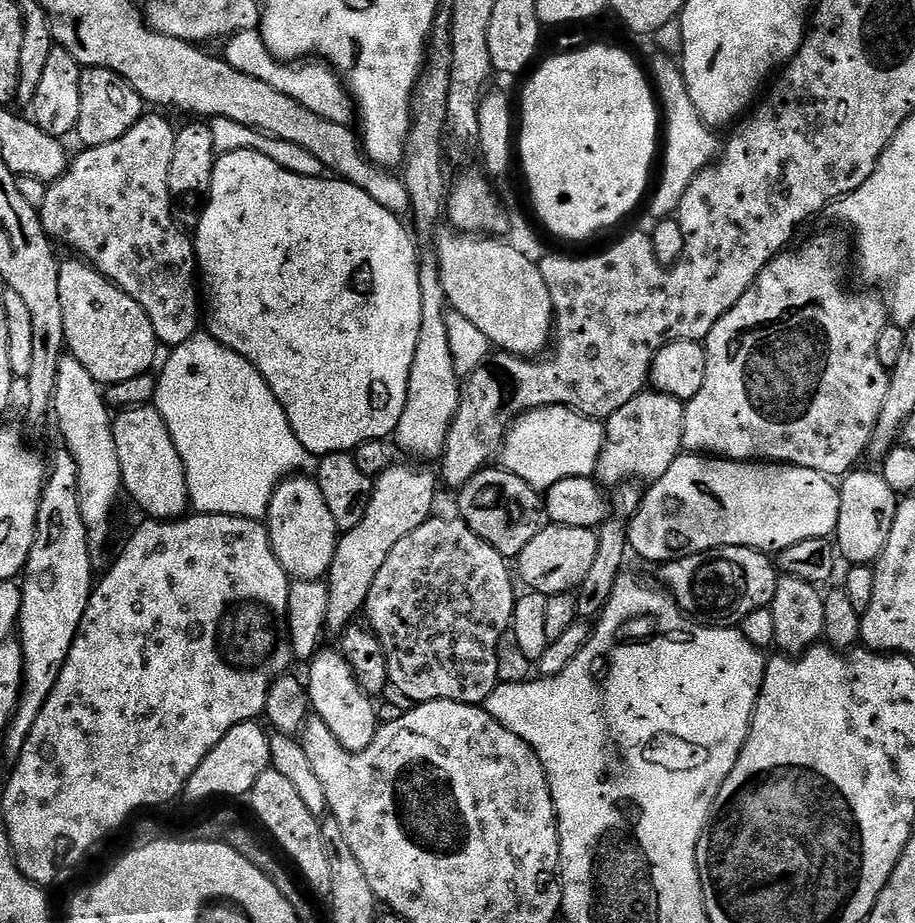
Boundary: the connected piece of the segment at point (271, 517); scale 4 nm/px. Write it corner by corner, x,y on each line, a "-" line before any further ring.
293,474
281,480
270,498
266,527
270,546
274,550
274,558
282,562
282,570
286,570
292,580
324,580
327,577
330,562
334,562
338,529
330,509
326,507
326,498
322,498
322,490
311,475

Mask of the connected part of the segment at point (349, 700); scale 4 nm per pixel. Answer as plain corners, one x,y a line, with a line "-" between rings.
321,650
312,657
307,668
306,687
311,711
318,718
322,718
322,722
326,722
330,734
338,738
338,742
346,751
366,750
366,746
370,746
370,742
374,742
376,737
377,705
373,697
364,692
362,686
358,686
358,678
354,670
350,670
346,658
338,650

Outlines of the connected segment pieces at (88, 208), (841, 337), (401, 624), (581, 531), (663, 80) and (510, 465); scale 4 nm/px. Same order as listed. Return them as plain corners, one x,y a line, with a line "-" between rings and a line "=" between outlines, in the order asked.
151,114
141,116
136,125
126,134
122,134
122,138
116,139
115,142
106,142
106,146
84,148
80,150
76,157
73,155
64,173
57,180
53,180
48,184
46,202
42,202
42,206
38,211
44,233
47,234
48,239
57,245
69,244
76,251
73,253
79,254
92,267
98,269
106,279
117,284
126,294
130,294
130,298
134,298
134,302
138,302
138,306
142,306
142,310
146,310
146,318
150,318
150,326
154,326
157,341
161,345
168,344
169,349
174,349
182,342
186,342
192,336
197,335
202,324
202,296
198,291
198,265
193,237
191,235
184,236
179,222
176,221
175,214
172,213
172,188
168,183
172,180
172,164
177,163
176,137
178,132
175,127
172,129
171,122
164,117
167,115
156,115
160,116
151,116
=
820,232
813,240
808,240
797,252
785,250
775,256
758,274
755,282
738,298
738,302
718,322
714,322
714,330
710,330
708,339
703,341
706,354
706,382
702,382
702,390
694,394
692,400
684,405
684,429
682,430
683,451
688,454
715,454
725,460
751,460
753,462
775,462
793,464
799,468
818,470
829,478
843,478
857,467
864,452
869,451
872,435
878,422
878,414
882,414
882,402
886,402
886,390
890,379
889,369
878,362
878,337
890,323
888,305
880,300
875,291
848,292
844,279
848,276
848,259
853,259
854,248
840,232
=
430,518
418,530
410,530
394,550
390,550
390,558
378,570
378,575
374,577
374,586
370,586
370,598
366,598
363,619
367,627
372,629
372,633
378,638
382,650
386,654
386,666
388,667
388,678
390,683
397,687
398,691
412,700
413,705
434,702
435,700
453,700
459,704
483,705
487,701
488,695
496,689
498,683
498,642
502,634
509,631
512,626
512,611
516,608
518,591
512,585
514,572
508,569
509,561
494,546
490,546
478,534
471,532
466,526
466,522
459,518
453,520
436,520
=
549,523
547,526
541,527
538,534
534,534
534,538
530,538
530,542
526,542
526,550
522,550
518,557
520,563
520,572
518,568
518,576
524,579
524,588
540,592
543,596
557,596
563,592
575,593
576,589
586,578
586,573
594,567
594,557
598,555
598,542
601,537
597,535
593,529
583,528
582,526
558,526
=
656,54
650,68
650,80
658,97
658,108
662,113
662,160
664,156
664,173
660,176
660,185
651,193
653,217
660,218
665,214
677,211
682,198
697,172
709,167
717,159
721,151
721,141
716,141
717,133
705,124
694,102
690,102
690,94
686,90
684,74
679,63
673,57
=
535,408
516,417
498,453
499,463
507,472
518,474
537,490
547,490
562,478
592,476
604,445
604,424
574,412
571,408

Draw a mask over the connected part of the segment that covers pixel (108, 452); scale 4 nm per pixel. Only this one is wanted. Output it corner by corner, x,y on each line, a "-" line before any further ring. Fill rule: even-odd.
71,354
60,358
56,396
52,399
54,420
60,427
63,447
74,458
78,466
78,498
82,506
82,522
86,522
88,542
92,546
93,557
100,558
104,543
112,536
112,511
116,499
122,496
118,446
114,446
112,433
113,413
104,401
101,385
90,378
90,370

